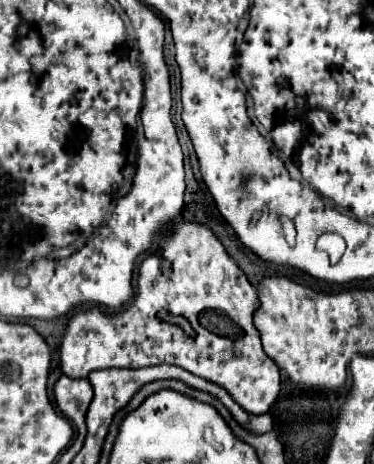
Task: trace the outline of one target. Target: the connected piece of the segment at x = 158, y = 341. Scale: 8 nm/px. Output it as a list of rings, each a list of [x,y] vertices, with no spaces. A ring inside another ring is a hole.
[[[193,220],[174,223],[172,233],[164,235],[160,241],[158,257],[146,257],[142,261],[140,277],[138,277],[138,295],[134,297],[132,303],[124,305],[120,311],[102,311],[100,307],[92,307],[88,311],[78,311],[70,317],[66,331],[64,331],[62,345],[60,345],[62,371],[64,375],[72,379],[80,379],[96,369],[110,369],[110,367],[136,369],[136,367],[170,363],[198,377],[204,377],[208,381],[222,385],[248,413],[262,415],[272,407],[272,403],[276,401],[280,393],[280,369],[264,353],[262,343],[260,343],[260,333],[252,323],[256,305],[258,305],[256,289],[250,285],[244,271],[226,253],[224,245],[214,233],[206,225]],[[162,261],[172,263],[170,277],[164,277],[164,271],[160,267]],[[160,311],[186,317],[192,325],[192,333],[186,333],[176,323],[162,321]]]

